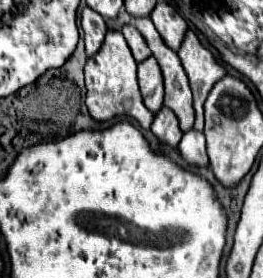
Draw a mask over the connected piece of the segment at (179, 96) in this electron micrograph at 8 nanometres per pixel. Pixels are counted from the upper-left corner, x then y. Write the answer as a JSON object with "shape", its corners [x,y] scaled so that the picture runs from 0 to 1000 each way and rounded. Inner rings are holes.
{"shape":[[[513,65],[506,94],[551,137],[582,209],[612,237],[620,309],[627,309],[627,381],[658,396],[681,432],[681,460],[696,475],[734,460],[734,381],[726,381],[726,317],[711,295],[711,266],[681,223],[681,201],[627,165],[620,137],[589,108],[567,65]]]}

